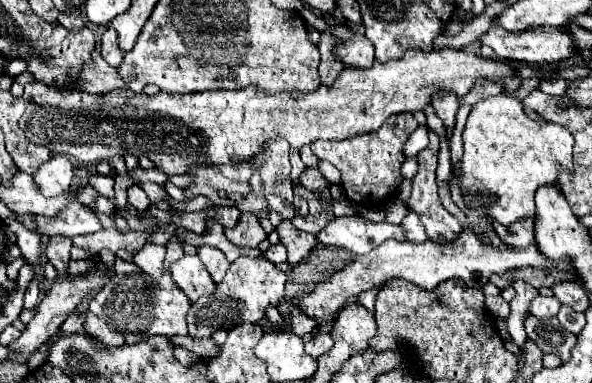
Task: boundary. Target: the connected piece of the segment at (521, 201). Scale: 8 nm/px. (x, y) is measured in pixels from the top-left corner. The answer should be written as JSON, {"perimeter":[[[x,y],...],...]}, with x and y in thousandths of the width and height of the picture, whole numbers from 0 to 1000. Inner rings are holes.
{"perimeter":[[[855,240],[828,251],[828,256],[814,256],[811,266],[804,266],[794,287],[791,319],[784,329],[784,402],[777,413],[777,423],[767,428],[767,449],[774,454],[777,475],[777,496],[791,507],[794,517],[794,548],[807,548],[818,543],[821,559],[851,585],[861,590],[865,580],[899,564],[902,569],[902,501],[909,486],[916,480],[939,480],[943,475],[943,439],[946,428],[959,444],[966,444],[966,381],[970,381],[970,360],[966,350],[936,319],[922,319],[922,313],[895,313],[885,298],[885,277],[882,261],[872,251],[861,251]]]}

